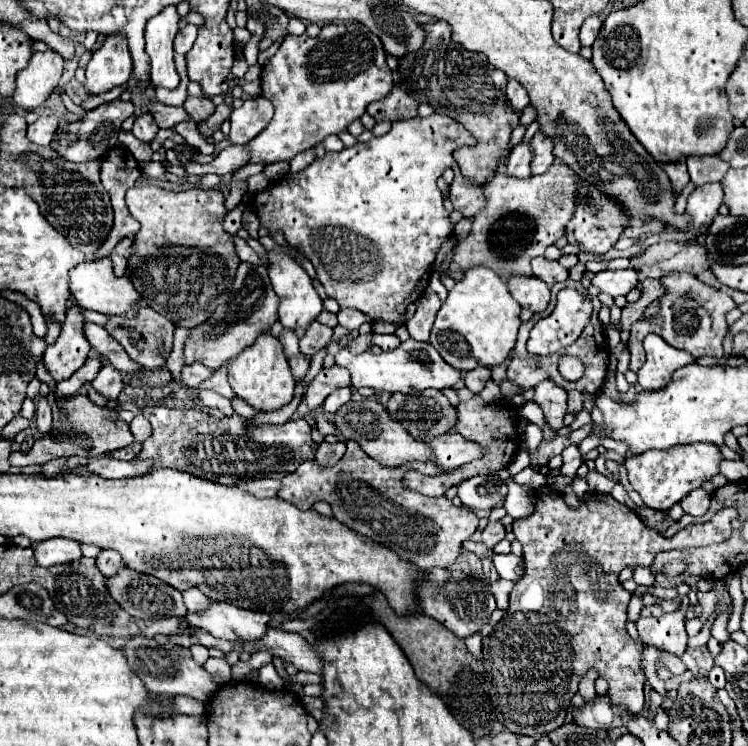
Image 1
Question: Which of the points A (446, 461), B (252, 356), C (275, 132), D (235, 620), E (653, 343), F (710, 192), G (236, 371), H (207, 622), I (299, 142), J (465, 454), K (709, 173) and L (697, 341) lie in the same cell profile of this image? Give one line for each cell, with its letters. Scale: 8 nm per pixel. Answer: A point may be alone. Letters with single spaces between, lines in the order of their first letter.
A J
B G
C I
D H
E
F
K
L

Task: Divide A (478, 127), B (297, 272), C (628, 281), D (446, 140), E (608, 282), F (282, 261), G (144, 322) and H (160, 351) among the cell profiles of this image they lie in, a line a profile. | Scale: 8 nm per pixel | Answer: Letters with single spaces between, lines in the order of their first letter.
A
B F
C E
D
G H

